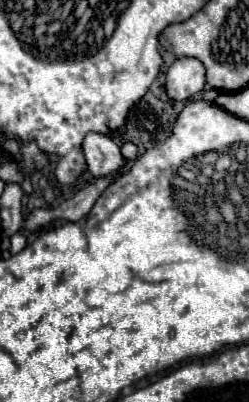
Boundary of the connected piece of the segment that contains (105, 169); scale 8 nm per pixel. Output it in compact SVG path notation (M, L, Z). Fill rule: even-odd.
M89 133L83 141L83 151L87 165L95 177L113 175L121 171L125 165L125 157L121 155L121 149L107 135Z

